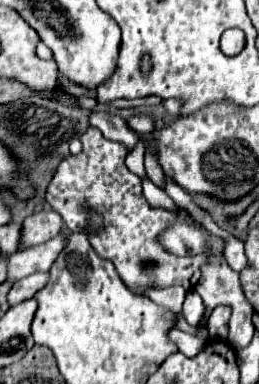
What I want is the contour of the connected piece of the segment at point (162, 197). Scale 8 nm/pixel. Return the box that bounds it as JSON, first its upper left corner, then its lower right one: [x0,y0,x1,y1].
[142,176,174,210]

